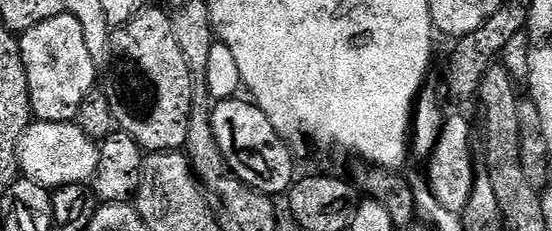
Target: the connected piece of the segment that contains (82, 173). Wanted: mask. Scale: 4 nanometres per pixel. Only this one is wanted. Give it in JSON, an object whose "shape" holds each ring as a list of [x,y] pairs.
{"shape":[[[33,120],[16,145],[16,165],[23,177],[39,186],[59,188],[83,185],[96,174],[98,146],[77,123]]]}

